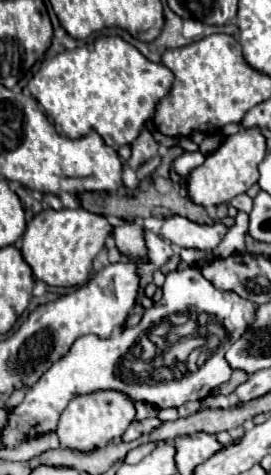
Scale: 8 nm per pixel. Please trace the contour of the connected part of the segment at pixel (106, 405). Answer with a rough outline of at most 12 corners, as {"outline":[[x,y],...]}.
{"outline":[[119,390],[73,398],[59,440],[89,452],[123,436],[135,404]]}

